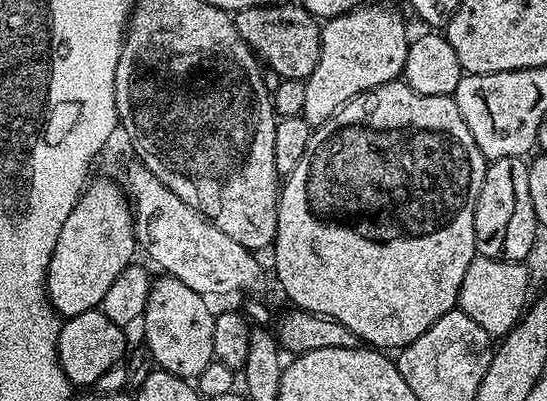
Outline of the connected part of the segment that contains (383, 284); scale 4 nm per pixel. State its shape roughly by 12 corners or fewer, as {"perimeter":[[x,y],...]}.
{"perimeter":[[400,78],[313,131],[270,253],[399,350],[457,307],[486,158]]}

